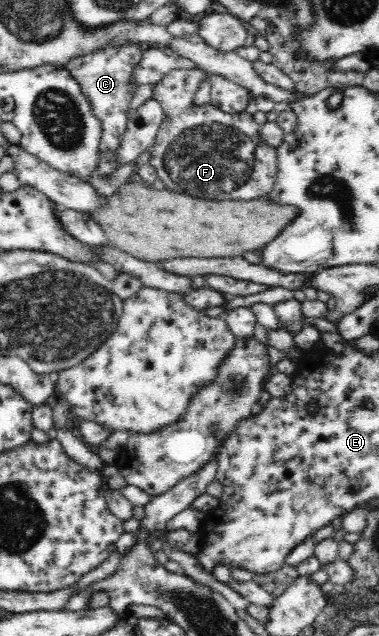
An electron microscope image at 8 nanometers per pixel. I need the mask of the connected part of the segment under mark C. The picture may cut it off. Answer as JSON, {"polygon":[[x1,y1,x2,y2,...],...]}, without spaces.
{"polygon":[[127,43,126,45,119,45,118,47,107,47,106,49,95,51,94,53,83,55,82,57,73,58,69,64,64,68,71,74,71,77,79,83,81,87,81,93,83,97,89,101,89,105,93,111,93,114,97,119,99,119,99,129,101,129,101,138,99,138,99,149,102,157,100,158,100,163,96,168,100,174,105,176,106,174,111,174,115,168,117,168,117,163,113,161,115,158,115,150,125,134,127,128,127,112,129,112,129,102,133,98,133,83,129,83,130,79,134,76,134,71,136,70,139,62,141,61,142,51,144,46,137,43]]}

